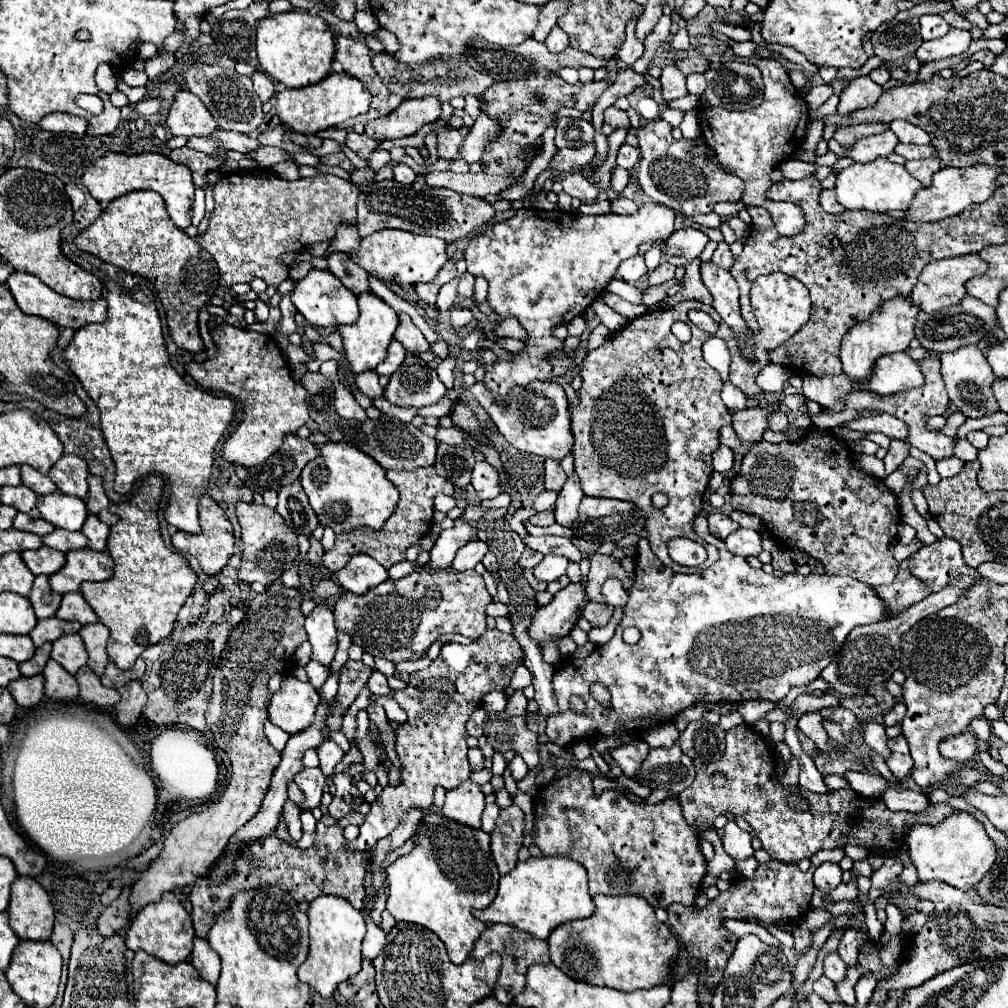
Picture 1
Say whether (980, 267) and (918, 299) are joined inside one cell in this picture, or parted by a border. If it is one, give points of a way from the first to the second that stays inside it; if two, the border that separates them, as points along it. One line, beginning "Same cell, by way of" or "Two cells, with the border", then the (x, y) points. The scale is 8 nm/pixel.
Same cell, by way of (950, 279)

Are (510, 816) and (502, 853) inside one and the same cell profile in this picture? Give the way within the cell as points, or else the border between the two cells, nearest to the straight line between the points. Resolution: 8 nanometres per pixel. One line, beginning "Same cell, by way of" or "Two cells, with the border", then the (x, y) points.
Same cell, by way of (518, 832)

